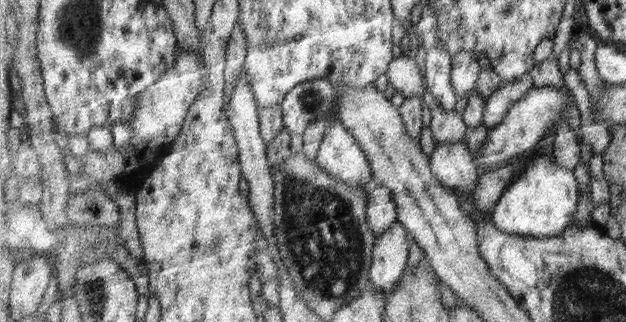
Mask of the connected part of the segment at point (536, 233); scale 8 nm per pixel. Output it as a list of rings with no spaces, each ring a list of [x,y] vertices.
[[[531,156],[523,172],[507,186],[491,212],[491,223],[506,233],[535,238],[558,237],[576,220],[581,191],[575,172],[551,156]]]

